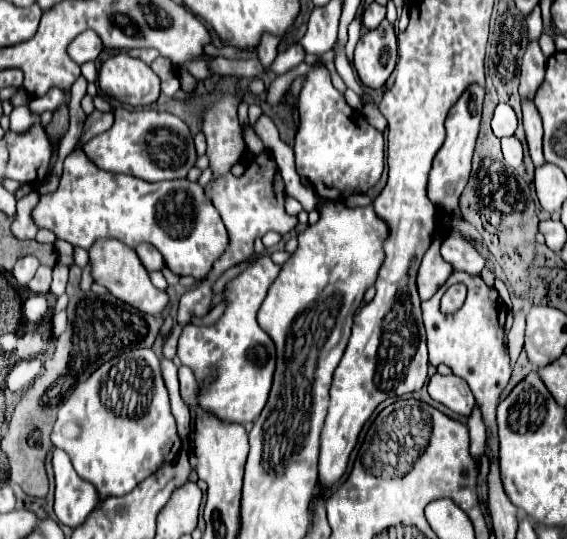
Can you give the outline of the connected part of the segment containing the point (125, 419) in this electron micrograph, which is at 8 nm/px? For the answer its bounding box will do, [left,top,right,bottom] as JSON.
[51,350,181,504]

